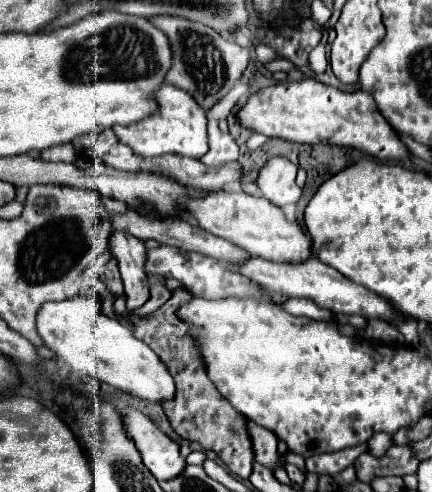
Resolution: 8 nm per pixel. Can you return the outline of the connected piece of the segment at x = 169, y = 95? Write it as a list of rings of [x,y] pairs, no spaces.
[[[163,83],[163,87],[157,91],[157,101],[161,105],[161,111],[157,115],[151,115],[143,121],[137,121],[125,127],[123,125],[113,127],[119,141],[129,145],[133,153],[141,157],[161,157],[171,153],[171,155],[201,159],[209,149],[205,111],[195,103],[195,99],[187,91],[181,91],[167,83]]]

